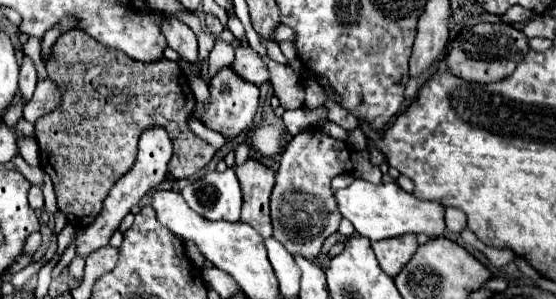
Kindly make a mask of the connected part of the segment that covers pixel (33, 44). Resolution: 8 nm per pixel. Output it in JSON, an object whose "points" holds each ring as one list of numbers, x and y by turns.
{"points":[[31,37,31,39,25,43,23,51,25,51,25,55,31,57,31,61,33,61,35,69,37,69,37,75,39,75,37,79,43,81,43,79,47,77,47,71,45,71,45,63,43,63,43,59,41,59,41,55,39,55,39,39,37,39,37,37]]}

